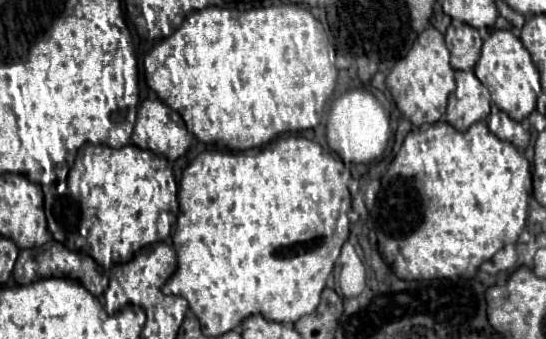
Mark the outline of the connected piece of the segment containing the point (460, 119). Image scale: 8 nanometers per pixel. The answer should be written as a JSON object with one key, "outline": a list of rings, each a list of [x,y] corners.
{"outline":[[[455,71],[457,89],[449,97],[447,121],[457,131],[467,131],[473,123],[487,119],[491,111],[491,97],[487,87],[469,71]]]}

